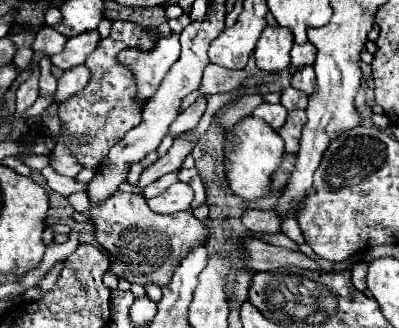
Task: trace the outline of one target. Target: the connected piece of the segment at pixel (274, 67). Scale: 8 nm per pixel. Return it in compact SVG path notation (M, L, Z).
M266 27L256 43L256 67L266 73L280 73L290 67L294 39L284 27Z

